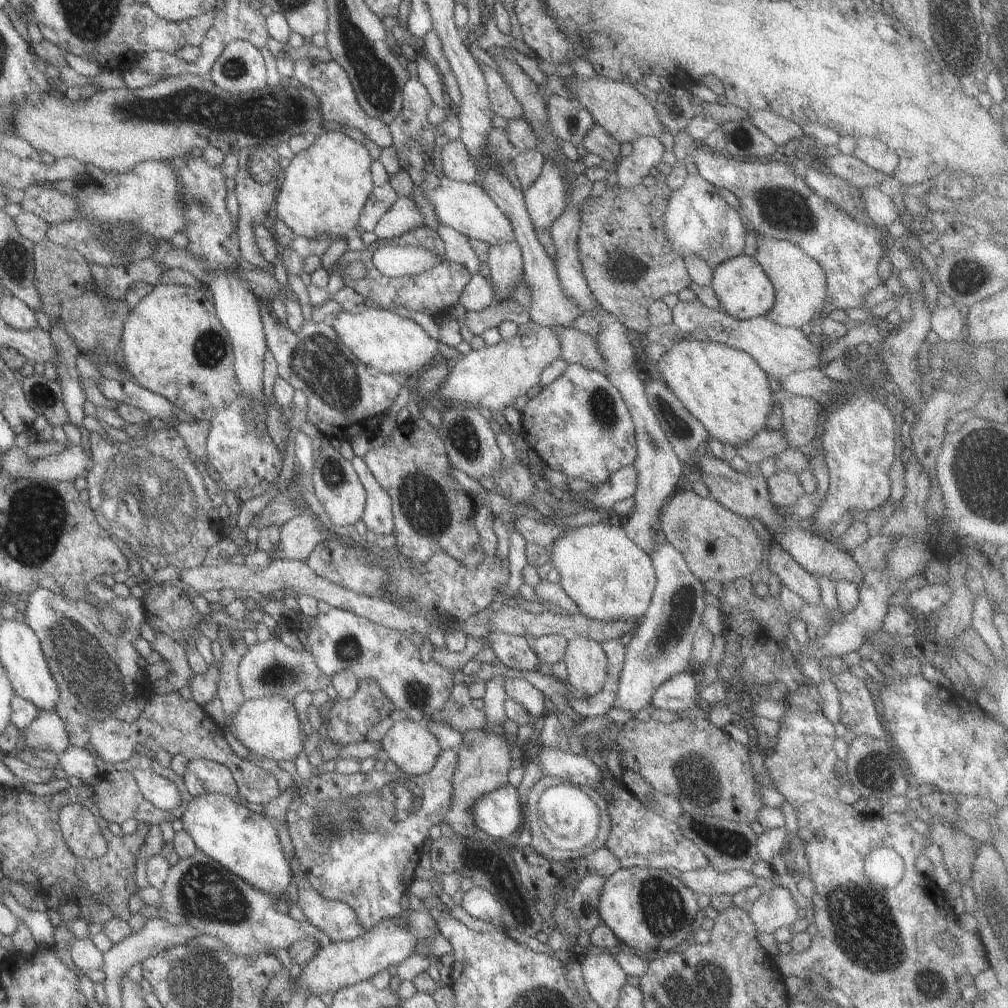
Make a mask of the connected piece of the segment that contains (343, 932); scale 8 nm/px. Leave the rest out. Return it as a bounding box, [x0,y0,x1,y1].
[288,857,363,941]

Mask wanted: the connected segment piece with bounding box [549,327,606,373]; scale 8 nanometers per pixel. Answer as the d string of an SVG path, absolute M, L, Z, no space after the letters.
M549 327L556 332L560 342L560 358L567 363L577 363L594 371L606 371L596 340L573 327Z

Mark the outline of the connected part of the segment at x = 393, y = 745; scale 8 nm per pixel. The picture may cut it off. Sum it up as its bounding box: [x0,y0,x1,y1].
[380,719,442,775]

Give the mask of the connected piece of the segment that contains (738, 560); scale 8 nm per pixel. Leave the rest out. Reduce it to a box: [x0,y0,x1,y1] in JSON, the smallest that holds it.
[656,486,765,583]

